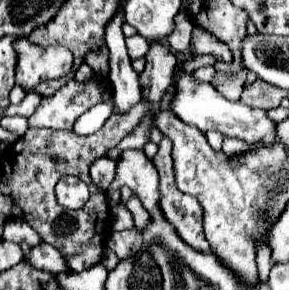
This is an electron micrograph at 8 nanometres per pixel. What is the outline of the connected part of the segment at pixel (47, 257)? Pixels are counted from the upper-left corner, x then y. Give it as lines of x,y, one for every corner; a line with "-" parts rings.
44,242
30,248
30,252
24,254
24,260
40,270
52,270
54,274
68,272
68,266
64,266
64,258
60,258
60,252

